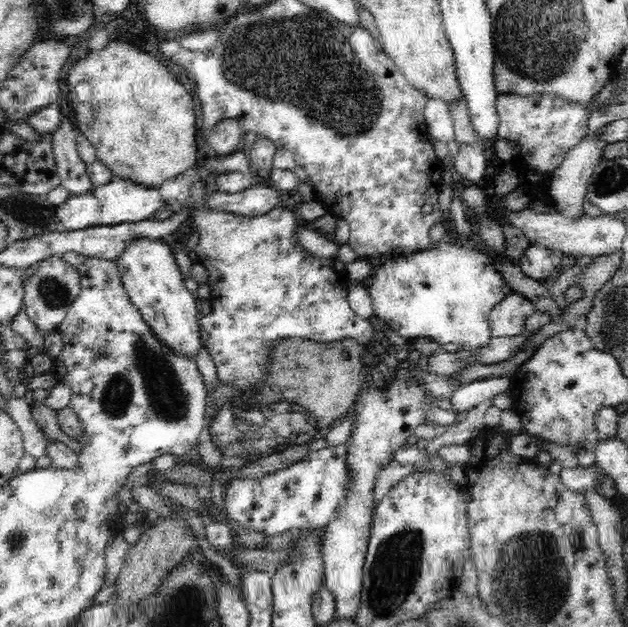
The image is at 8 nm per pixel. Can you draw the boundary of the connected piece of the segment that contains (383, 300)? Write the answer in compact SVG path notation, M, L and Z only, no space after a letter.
M438 242L433 249L416 251L415 255L405 255L395 261L385 261L375 269L375 281L368 287L369 299L373 300L375 317L383 319L401 337L431 337L433 341L445 345L457 345L458 353L481 351L489 341L489 312L513 289L505 278L495 270L489 256L473 247Z

